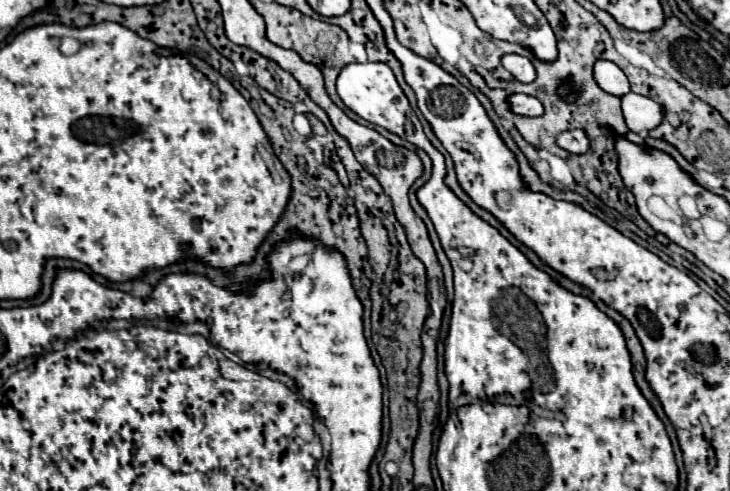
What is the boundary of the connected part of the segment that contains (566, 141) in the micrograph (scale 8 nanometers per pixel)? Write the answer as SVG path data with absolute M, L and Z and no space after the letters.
M572 129L572 131L564 131L558 135L558 145L570 153L586 153L590 143L588 137L582 129Z

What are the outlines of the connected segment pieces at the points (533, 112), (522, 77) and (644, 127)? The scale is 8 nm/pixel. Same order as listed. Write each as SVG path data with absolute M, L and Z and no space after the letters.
M512 95L508 99L508 103L512 105L512 111L518 115L528 115L528 117L540 117L544 113L542 103L532 97L532 95Z
M504 55L502 65L522 83L532 83L536 79L536 71L532 63L522 55Z
M626 93L622 97L622 111L626 125L640 135L654 129L662 121L662 107L656 101L638 93Z

